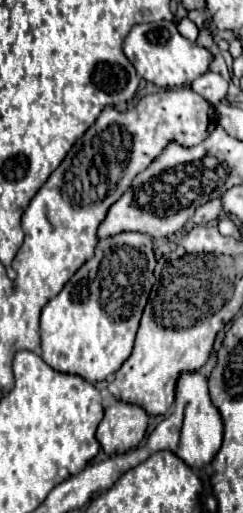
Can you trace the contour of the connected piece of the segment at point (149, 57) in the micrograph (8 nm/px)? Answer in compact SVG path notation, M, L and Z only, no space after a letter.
M153 22L153 24L137 24L131 28L125 38L125 56L135 66L137 74L147 82L159 88L175 88L191 84L195 78L207 72L211 52L183 38L173 22Z

